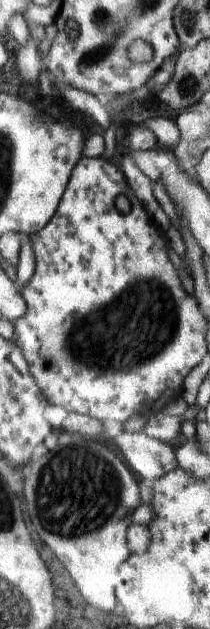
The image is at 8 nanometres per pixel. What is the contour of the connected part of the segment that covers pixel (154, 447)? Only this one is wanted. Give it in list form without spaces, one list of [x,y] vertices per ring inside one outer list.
[[[124,430],[113,438],[126,463],[142,479],[156,481],[178,467],[175,452],[170,445],[143,431],[131,433]]]

